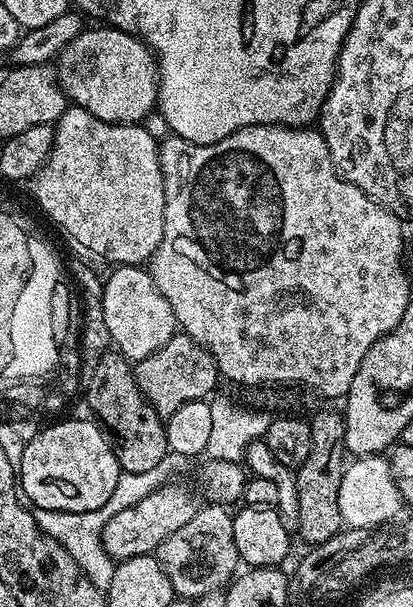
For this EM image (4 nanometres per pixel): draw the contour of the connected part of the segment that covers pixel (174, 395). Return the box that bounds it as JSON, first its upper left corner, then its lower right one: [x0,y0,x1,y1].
[132,331,220,419]

